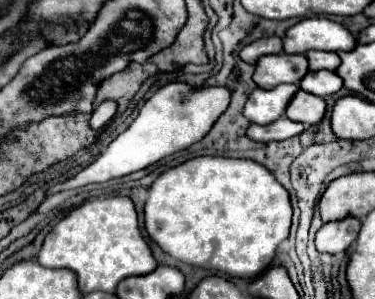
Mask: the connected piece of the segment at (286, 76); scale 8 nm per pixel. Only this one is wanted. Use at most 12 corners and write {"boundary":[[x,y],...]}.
{"boundary":[[266,55],[256,63],[262,89],[300,83],[308,73],[304,55]]}

